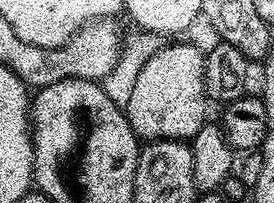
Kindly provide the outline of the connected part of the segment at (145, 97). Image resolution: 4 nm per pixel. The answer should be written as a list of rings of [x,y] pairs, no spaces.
[[[164,44],[141,67],[141,75],[130,82],[131,94],[125,101],[127,122],[135,136],[147,141],[187,141],[201,131],[203,125],[208,124],[207,106],[209,100],[205,85],[206,56],[204,50],[199,50],[195,45],[167,45]]]

